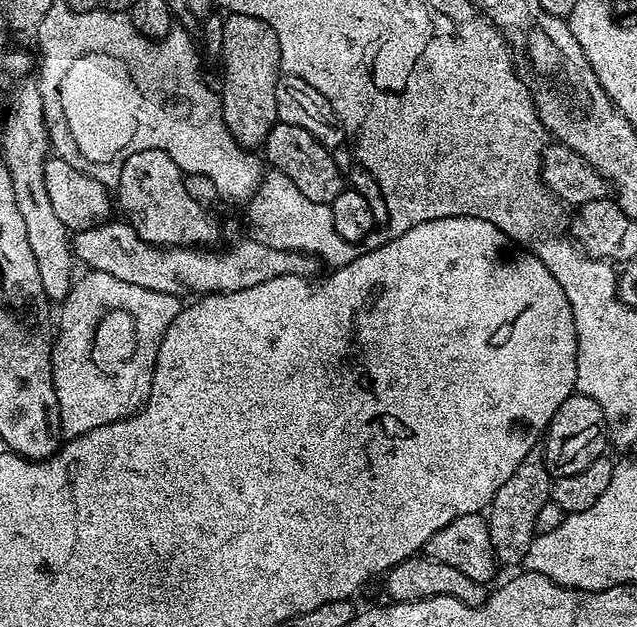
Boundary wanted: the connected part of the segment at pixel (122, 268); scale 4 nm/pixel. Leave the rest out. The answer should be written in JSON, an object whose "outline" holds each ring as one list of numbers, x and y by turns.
{"outline":[[117,219,108,220,105,223,98,223,89,229,76,232,72,236,72,252,78,262,86,264,90,270,109,273,126,281,131,285,138,285,145,289,152,289,153,292,169,293,186,297,187,294,227,294,229,292,240,292,241,289,253,288,254,285,264,284,265,281,277,276,299,275,303,278,314,276,319,266,314,256,299,252,275,249,269,245,263,245,250,239,235,244,225,251,211,251,215,249,204,249,201,247,155,247,145,242,130,223]]}

